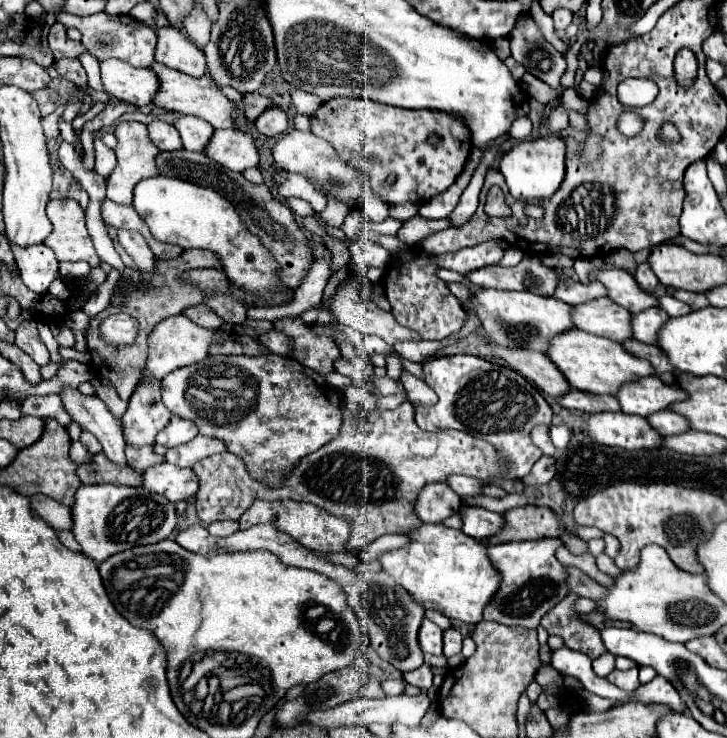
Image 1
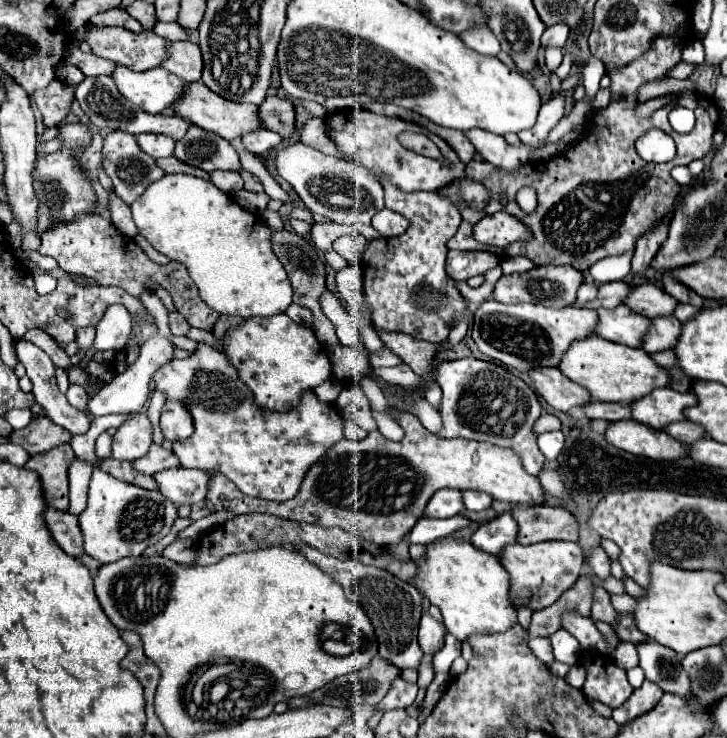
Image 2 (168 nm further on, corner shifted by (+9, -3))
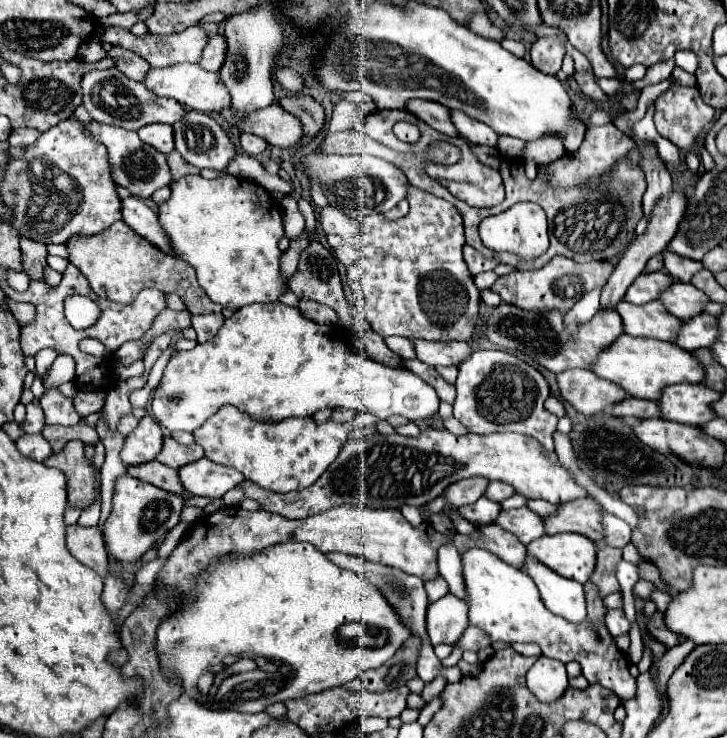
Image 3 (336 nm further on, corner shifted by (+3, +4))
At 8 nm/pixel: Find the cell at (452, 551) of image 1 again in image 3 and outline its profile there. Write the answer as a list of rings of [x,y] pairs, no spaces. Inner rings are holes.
[[[468,549],[462,555],[464,563],[464,581],[468,591],[468,607],[470,607],[470,625],[478,625],[490,635],[490,641],[506,641],[506,643],[538,643],[542,655],[558,659],[562,663],[578,661],[582,665],[582,675],[588,683],[598,683],[610,691],[614,691],[622,701],[634,697],[636,679],[628,673],[626,655],[616,647],[614,637],[610,637],[604,627],[604,615],[608,607],[598,593],[598,587],[590,581],[584,583],[586,609],[588,617],[584,623],[570,623],[550,613],[542,603],[536,583],[520,569],[506,565],[500,557],[486,549]],[[594,621],[600,621],[594,633]]]

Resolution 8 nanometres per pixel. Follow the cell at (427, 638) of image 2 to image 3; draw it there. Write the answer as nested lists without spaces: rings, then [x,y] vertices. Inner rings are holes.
[[[446,593],[436,603],[428,605],[426,611],[426,631],[432,641],[432,645],[446,643],[454,645],[464,629],[468,627],[468,605],[454,597],[452,593]]]

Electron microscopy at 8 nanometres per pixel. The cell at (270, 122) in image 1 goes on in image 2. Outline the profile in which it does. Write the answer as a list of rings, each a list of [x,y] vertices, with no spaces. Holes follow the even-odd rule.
[[[260,128],[260,130],[244,134],[242,142],[244,142],[246,150],[254,152],[256,156],[262,156],[268,150],[272,150],[274,146],[278,146],[282,142],[282,136],[276,134],[276,132],[272,132],[272,130],[268,130],[268,128]]]

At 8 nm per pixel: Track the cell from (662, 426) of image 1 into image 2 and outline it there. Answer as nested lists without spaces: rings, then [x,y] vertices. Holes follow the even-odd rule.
[[[680,420],[680,422],[672,422],[664,428],[664,432],[672,438],[676,438],[682,444],[690,444],[692,440],[700,440],[704,436],[704,428],[690,422],[690,420]]]

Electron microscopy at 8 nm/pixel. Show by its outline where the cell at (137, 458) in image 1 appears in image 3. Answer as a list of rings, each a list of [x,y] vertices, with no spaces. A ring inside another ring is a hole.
[[[166,437],[164,447],[162,447],[162,451],[156,459],[160,463],[168,465],[168,467],[180,469],[188,463],[194,463],[194,461],[202,459],[202,457],[204,457],[204,451],[202,451],[200,445],[178,445],[172,437]]]

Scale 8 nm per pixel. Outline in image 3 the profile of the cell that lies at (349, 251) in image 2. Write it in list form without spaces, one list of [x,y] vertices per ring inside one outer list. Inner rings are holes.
[[[326,205],[320,209],[320,223],[326,233],[336,233],[342,237],[354,235],[360,229],[358,221],[354,221],[352,217],[346,217],[340,209],[336,209],[332,205]]]

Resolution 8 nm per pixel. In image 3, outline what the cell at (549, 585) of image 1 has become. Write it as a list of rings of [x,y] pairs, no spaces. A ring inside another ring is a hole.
[[[580,533],[544,535],[528,545],[528,555],[562,577],[586,583],[596,567],[596,545]]]

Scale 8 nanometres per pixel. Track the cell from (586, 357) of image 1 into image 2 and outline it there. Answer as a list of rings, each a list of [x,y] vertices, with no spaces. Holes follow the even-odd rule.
[[[586,336],[574,340],[564,352],[558,370],[572,382],[584,386],[590,392],[592,400],[600,402],[630,404],[630,400],[646,396],[654,388],[662,388],[668,384],[668,376],[664,376],[664,372],[660,372],[660,368],[656,368],[656,364],[648,360],[648,354],[642,348],[620,346],[600,336]]]

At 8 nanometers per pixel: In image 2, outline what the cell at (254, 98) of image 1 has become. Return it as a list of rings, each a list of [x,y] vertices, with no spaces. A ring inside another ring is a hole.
[[[266,96],[258,106],[258,118],[264,128],[278,132],[282,138],[288,138],[294,130],[294,106],[288,98]]]

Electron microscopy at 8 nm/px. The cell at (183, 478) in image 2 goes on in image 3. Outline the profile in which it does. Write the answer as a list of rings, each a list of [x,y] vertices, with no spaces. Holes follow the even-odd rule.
[[[208,457],[184,465],[178,469],[180,481],[190,495],[204,495],[204,497],[222,497],[226,491],[234,489],[244,481],[244,475],[232,467],[218,465]]]

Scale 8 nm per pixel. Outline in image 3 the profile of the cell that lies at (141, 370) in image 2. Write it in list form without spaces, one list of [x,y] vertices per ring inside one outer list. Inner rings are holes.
[[[76,393],[74,395],[74,409],[76,413],[86,419],[90,413],[98,413],[104,407],[106,393]]]

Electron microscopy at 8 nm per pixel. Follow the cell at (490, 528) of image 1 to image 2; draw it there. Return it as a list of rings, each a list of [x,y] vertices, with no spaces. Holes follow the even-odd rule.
[[[504,512],[494,520],[480,524],[478,530],[470,536],[470,542],[488,554],[498,554],[504,546],[516,542],[516,532],[518,526],[514,518],[510,516],[510,512]]]

